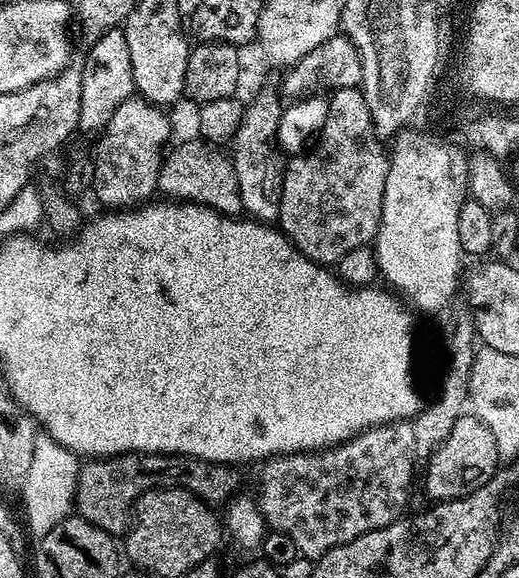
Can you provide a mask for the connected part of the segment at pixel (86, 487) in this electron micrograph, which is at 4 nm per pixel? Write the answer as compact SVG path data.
M123 454L116 458L89 460L77 473L75 510L80 517L106 530L108 534L121 536L130 529L137 499L148 490L180 488L203 502L225 504L240 491L237 489L241 486L241 478L233 470L236 469L229 464L204 462L175 454Z

